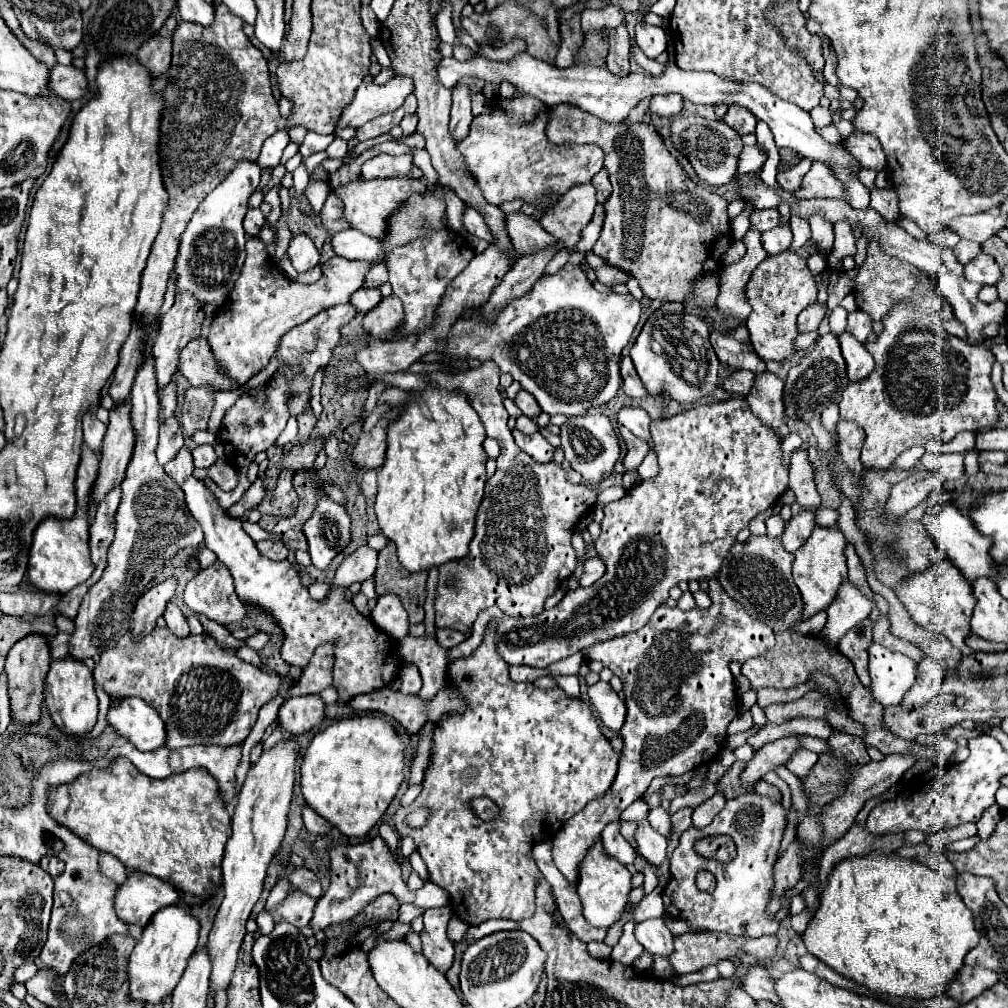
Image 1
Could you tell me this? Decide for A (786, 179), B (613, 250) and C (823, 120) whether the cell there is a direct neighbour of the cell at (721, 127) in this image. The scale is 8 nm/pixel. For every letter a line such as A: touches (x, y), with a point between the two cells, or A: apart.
A: apart
B: touches (704, 184)
C: apart

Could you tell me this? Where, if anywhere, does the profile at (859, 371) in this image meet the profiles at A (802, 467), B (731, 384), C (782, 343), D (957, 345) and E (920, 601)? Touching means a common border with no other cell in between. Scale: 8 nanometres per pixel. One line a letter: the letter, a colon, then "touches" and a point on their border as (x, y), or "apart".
A: apart
B: apart
C: apart
D: touches (873, 366)
E: apart

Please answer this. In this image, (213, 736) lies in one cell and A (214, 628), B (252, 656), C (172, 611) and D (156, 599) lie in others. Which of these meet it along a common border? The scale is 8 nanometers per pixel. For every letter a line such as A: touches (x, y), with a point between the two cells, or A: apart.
A: touches (218, 643)
B: touches (245, 661)
C: touches (176, 635)
D: touches (140, 638)

